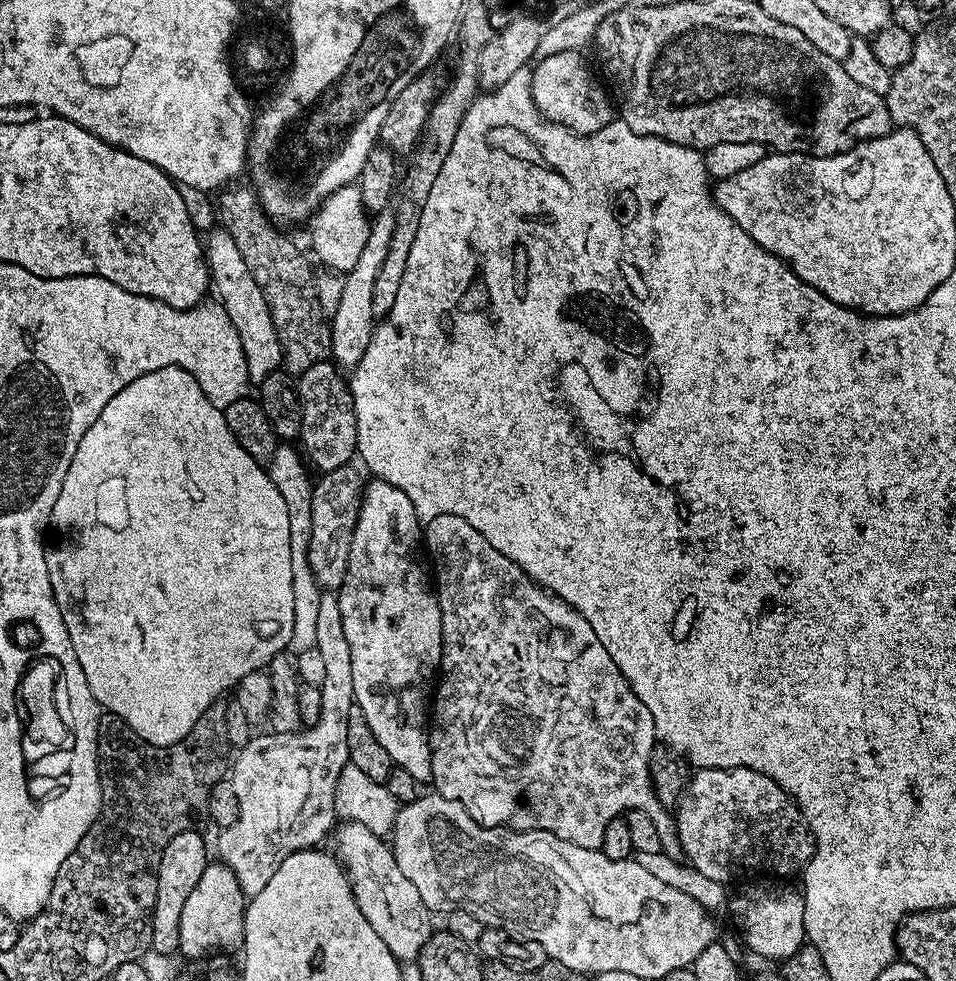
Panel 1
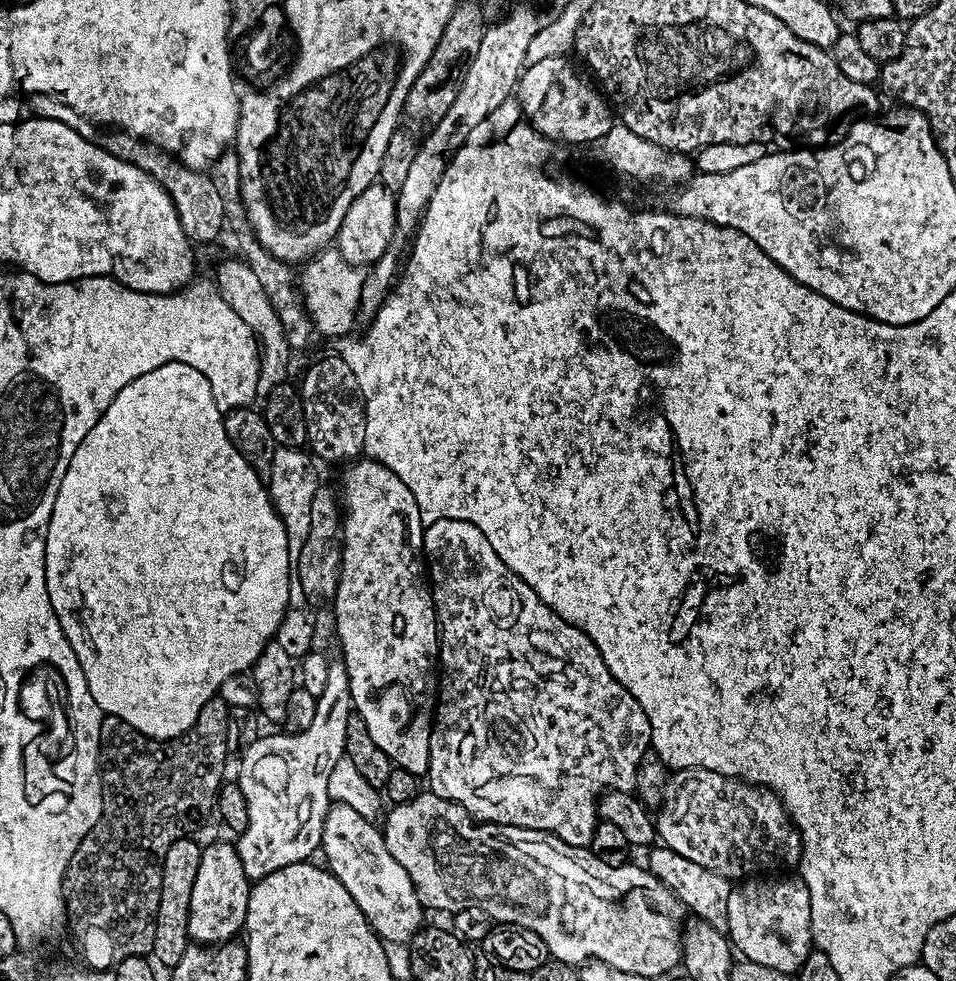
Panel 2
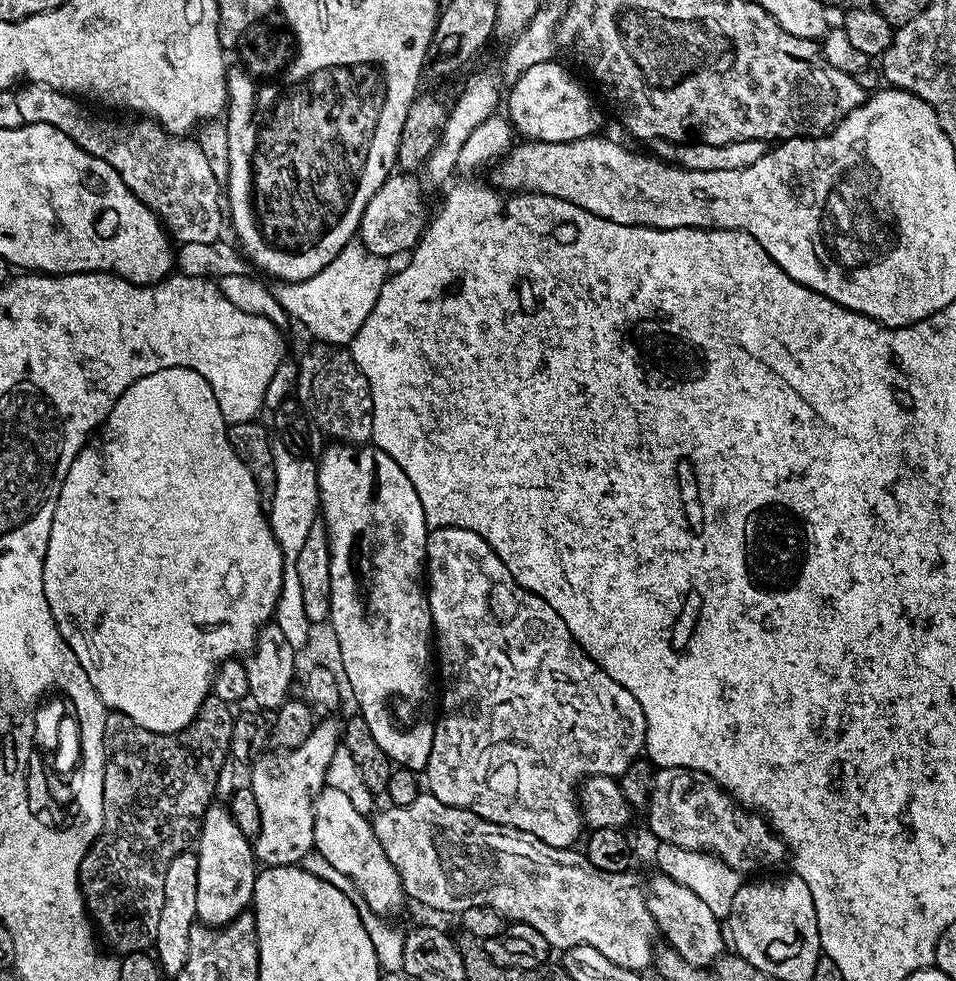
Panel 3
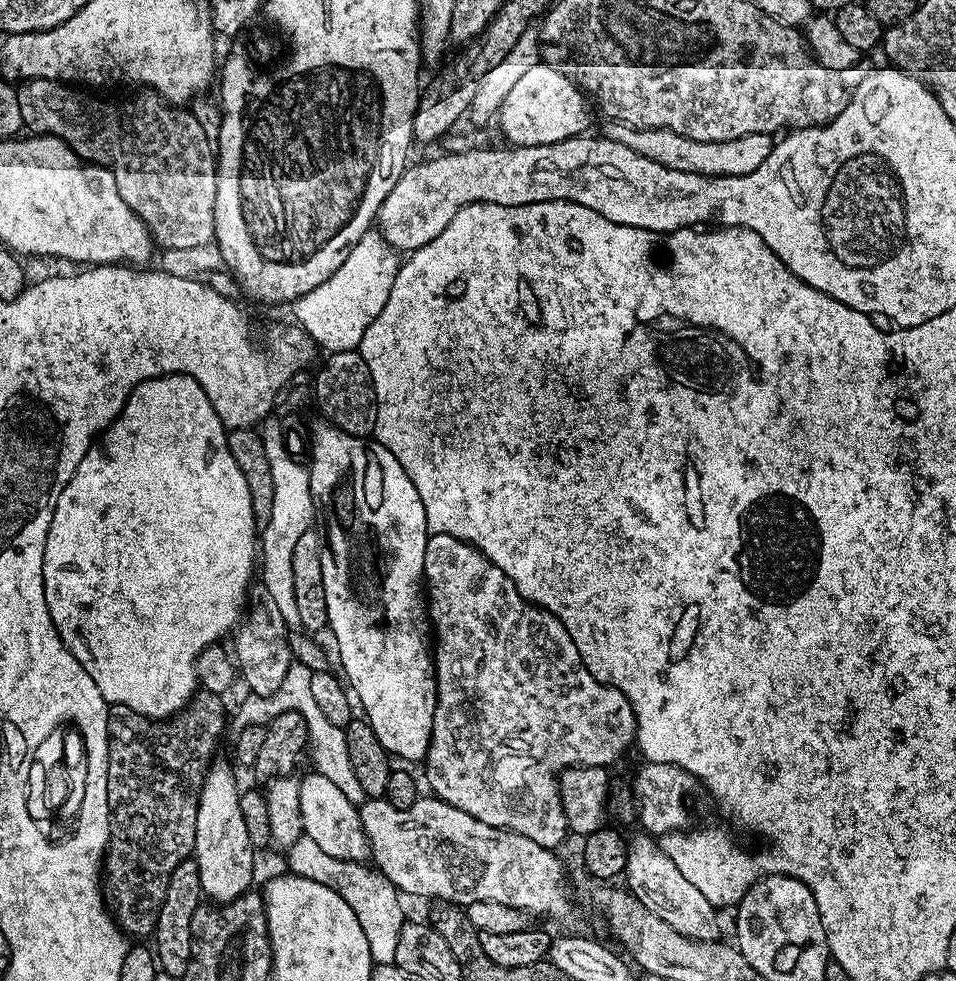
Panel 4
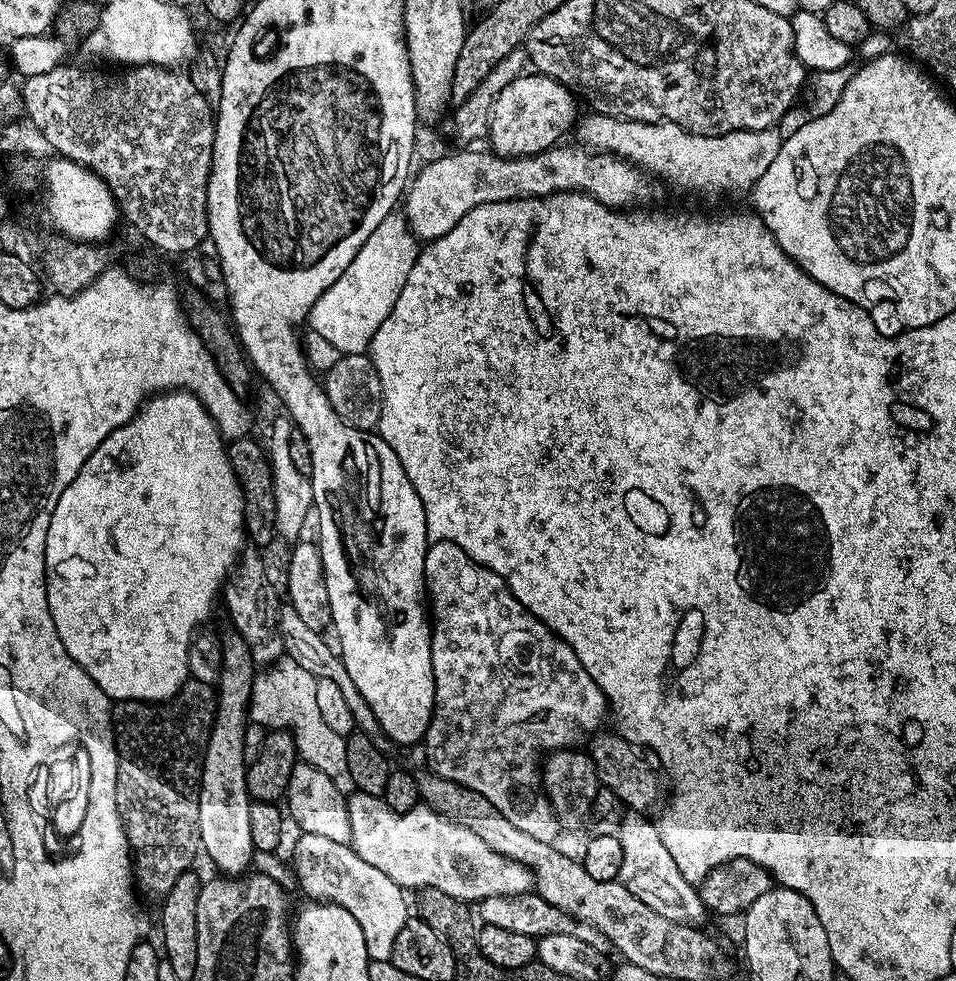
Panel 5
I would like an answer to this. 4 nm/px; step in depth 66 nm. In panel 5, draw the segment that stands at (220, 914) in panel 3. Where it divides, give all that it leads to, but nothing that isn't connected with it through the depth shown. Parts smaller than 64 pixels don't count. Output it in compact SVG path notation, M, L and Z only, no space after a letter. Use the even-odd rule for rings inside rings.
M228 630L220 636L222 650L222 668L218 681L218 699L216 701L216 717L212 723L212 733L204 751L204 769L200 775L200 805L198 806L198 830L200 831L200 847L203 855L212 859L217 873L228 878L235 878L249 871L248 864L253 863L252 839L250 838L250 797L247 784L247 767L243 762L244 732L249 726L248 703L252 701L252 682L254 665L248 652L246 642L235 630Z

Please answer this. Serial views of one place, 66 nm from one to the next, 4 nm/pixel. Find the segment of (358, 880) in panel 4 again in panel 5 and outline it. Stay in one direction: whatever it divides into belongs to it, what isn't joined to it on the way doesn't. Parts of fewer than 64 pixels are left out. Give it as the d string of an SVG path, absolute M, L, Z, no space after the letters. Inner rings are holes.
M300 832L297 835L296 845L292 848L294 858L294 870L301 890L309 899L316 902L329 902L340 905L349 910L354 919L362 927L363 938L369 961L386 961L393 954L394 938L398 936L405 922L410 918L410 904L406 902L405 889L394 882L388 874L375 869L370 863L365 862L347 844L338 844L319 834Z

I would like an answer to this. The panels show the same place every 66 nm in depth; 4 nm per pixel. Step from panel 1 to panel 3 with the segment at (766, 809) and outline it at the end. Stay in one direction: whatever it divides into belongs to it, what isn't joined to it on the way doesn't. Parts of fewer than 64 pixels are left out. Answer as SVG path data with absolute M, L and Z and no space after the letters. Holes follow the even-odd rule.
M657 767L646 815L648 828L657 836L657 841L685 848L687 852L710 852L737 874L760 874L775 869L772 867L783 860L785 863L784 839L769 826L768 821L759 812L737 804L731 794L704 772Z

